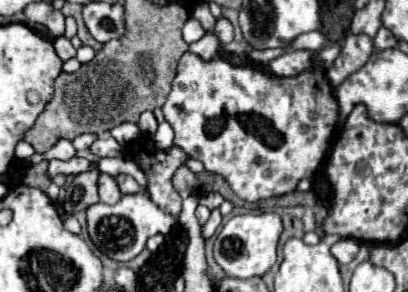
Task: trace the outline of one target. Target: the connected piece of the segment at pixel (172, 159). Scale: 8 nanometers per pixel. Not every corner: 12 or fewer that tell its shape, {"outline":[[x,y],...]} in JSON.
{"outline":[[149,137],[127,147],[145,171],[151,201],[177,217],[181,195],[173,175],[187,155],[157,149]]}

